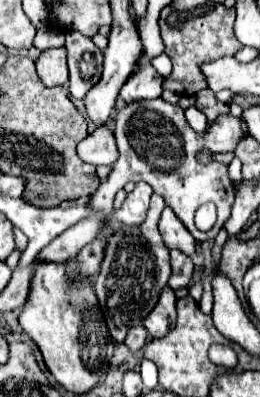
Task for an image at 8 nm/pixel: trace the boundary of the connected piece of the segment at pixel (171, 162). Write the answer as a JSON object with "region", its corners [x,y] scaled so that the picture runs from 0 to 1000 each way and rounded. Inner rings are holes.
{"region":[[[623,247],[600,252],[562,252],[538,262],[500,262],[469,272],[446,292],[446,358],[454,358],[454,383],[462,398],[446,403],[415,453],[385,463],[385,474],[362,484],[346,514],[354,524],[385,529],[377,539],[346,544],[338,554],[315,554],[315,564],[285,564],[262,574],[262,584],[231,589],[215,605],[200,605],[154,640],[146,655],[177,660],[246,660],[262,650],[285,650],[338,610],[354,610],[400,564],[400,554],[423,539],[431,504],[462,474],[477,474],[485,458],[569,458],[600,489],[631,499],[631,509],[677,534],[677,544],[708,559],[723,584],[762,605],[823,605],[862,559],[885,544],[885,524],[900,509],[900,458],[877,448],[877,423],[846,413],[838,403],[808,403],[792,413],[762,408],[762,383],[769,378],[808,378],[823,383],[877,383],[900,378],[908,363],[931,348],[923,327],[923,297],[900,292],[846,292],[815,317],[800,317],[792,338],[746,332],[715,297],[708,277],[669,262],[638,262]],[[823,509],[838,524],[838,559],[823,564],[815,579],[769,584],[746,564],[746,539],[762,519]]]}

